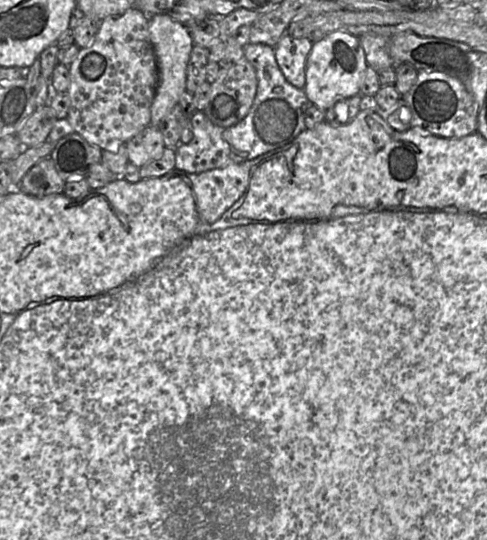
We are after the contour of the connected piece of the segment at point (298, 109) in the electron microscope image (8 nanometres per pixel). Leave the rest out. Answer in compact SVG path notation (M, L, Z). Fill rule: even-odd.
M247 43L243 50L245 58L256 70L258 80L248 114L233 126L220 127L213 124L203 111L196 110L190 117L192 140L187 144L180 143L175 149L176 169L194 174L252 160L285 147L305 129L304 115L311 103L304 88L296 88L285 79L276 62L274 48Z

